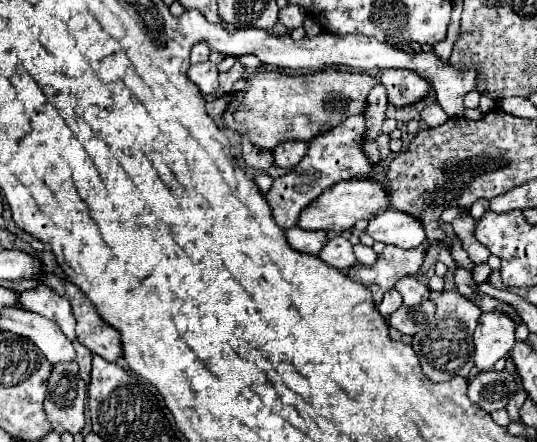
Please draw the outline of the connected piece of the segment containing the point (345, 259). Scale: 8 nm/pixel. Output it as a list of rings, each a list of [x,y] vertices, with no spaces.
[[[336,236],[328,240],[328,244],[318,252],[318,258],[328,266],[338,268],[340,272],[348,272],[348,268],[356,264],[352,244],[344,236]]]

